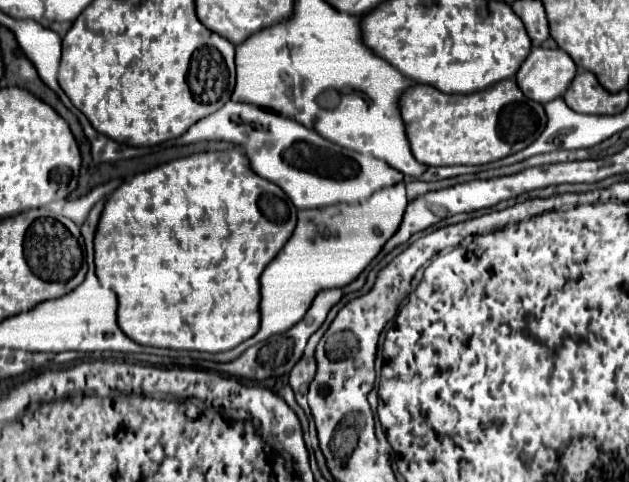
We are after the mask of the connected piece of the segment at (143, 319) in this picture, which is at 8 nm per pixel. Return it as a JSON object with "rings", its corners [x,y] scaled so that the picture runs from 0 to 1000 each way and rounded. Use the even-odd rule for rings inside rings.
{"rings":[[[374,309],[364,313],[342,313],[342,317],[313,317],[300,326],[278,330],[272,338],[262,338],[256,346],[246,346],[240,355],[215,363],[208,376],[196,380],[167,421],[167,434],[161,442],[161,459],[154,467],[151,483],[151,554],[157,575],[170,575],[176,600],[186,608],[189,641],[186,641],[186,666],[192,687],[224,716],[240,720],[259,720],[259,724],[297,724],[297,728],[329,728],[329,732],[348,732],[364,728],[377,720],[380,712],[393,707],[412,687],[415,670],[415,645],[412,645],[412,575],[418,558],[437,537],[437,529],[450,517],[450,508],[459,500],[466,475],[469,475],[469,429],[463,425],[459,409],[444,392],[437,380],[412,367],[399,342],[396,330]]]}

